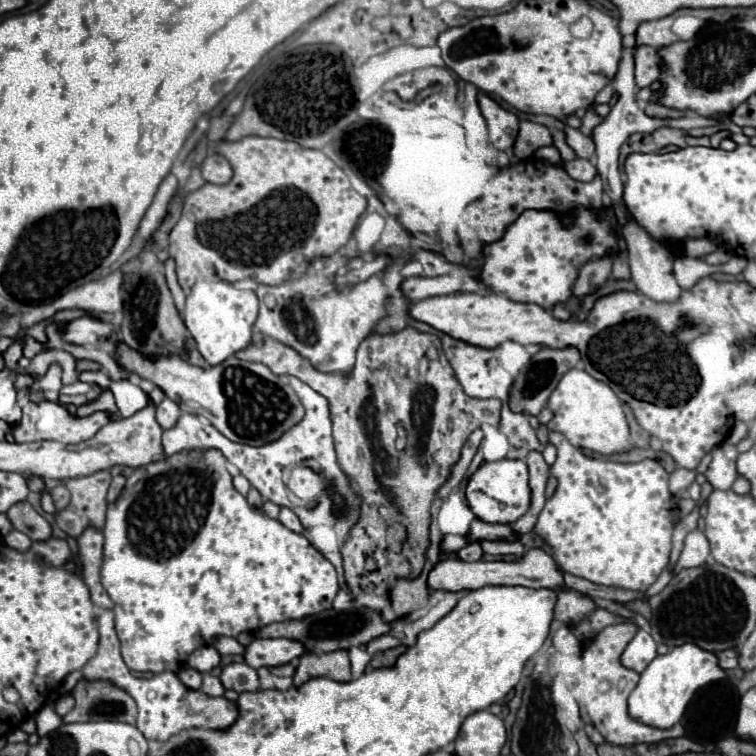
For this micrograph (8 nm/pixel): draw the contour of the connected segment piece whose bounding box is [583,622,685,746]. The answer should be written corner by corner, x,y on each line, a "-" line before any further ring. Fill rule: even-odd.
627,622
627,624
615,624
615,626
607,626
601,632
597,632
595,636
591,636
589,640
585,640
585,644
595,644
597,646
583,646
583,666
585,666
585,676
587,676
587,712
589,718
593,722
593,726
601,732
601,736
617,746
629,746
629,744
639,744
639,742
647,742
647,744
655,744
659,740
667,740
667,738
681,738
685,734
683,724
675,724
673,728
651,728
645,724
639,724
639,720
631,718
627,712
627,698
631,694
631,690
637,686
639,682
639,674
635,670
623,668
623,664
619,664
619,656
623,654
623,648
631,642
631,638
637,632
637,624
635,622

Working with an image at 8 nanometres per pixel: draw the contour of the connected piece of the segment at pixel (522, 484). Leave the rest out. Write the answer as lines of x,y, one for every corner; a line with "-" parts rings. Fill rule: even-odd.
499,460
485,462
469,478
467,484
467,502
477,518
491,524
513,524
521,518
531,502
531,490
527,484
527,464
523,460

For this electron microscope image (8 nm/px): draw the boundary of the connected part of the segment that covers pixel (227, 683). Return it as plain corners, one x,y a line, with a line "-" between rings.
233,662
233,664
225,666
219,678
221,678
225,688
231,688
239,694
241,692
255,692
259,688
257,672
251,666
247,666
245,662
241,662
241,664

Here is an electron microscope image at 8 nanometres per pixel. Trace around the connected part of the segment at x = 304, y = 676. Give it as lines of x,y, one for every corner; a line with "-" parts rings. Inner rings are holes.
305,652
295,670
295,686
307,682
309,678
325,676
337,682
351,680
351,666
347,652

